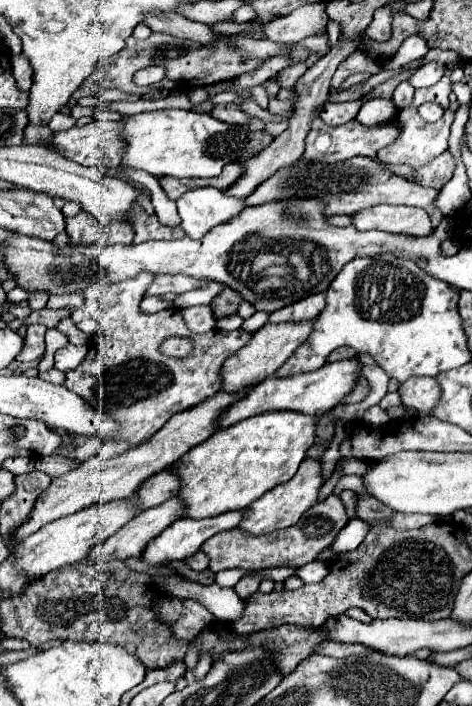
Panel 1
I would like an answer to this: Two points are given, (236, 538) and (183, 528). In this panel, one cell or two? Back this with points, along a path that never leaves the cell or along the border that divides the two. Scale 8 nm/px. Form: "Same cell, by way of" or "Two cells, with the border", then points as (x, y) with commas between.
Two cells, with the border (200, 550), (202, 543), (205, 543), (216, 533), (239, 527)

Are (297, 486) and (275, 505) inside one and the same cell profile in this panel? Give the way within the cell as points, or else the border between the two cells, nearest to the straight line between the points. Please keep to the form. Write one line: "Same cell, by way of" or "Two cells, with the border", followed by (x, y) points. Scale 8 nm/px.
Same cell, by way of (289, 498)

